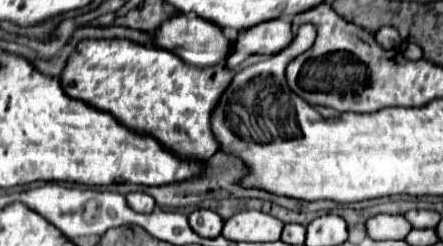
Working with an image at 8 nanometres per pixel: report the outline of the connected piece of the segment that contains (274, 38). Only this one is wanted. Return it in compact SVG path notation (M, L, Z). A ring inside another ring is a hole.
M286 19L264 21L254 25L252 29L240 31L234 43L230 43L230 55L226 59L226 67L234 71L250 55L278 53L292 41L292 37L294 35L290 29L290 21Z

